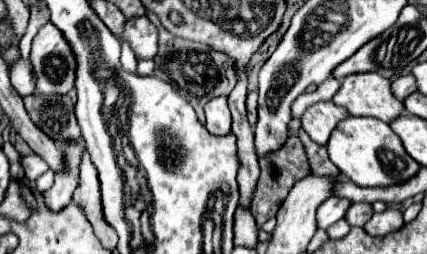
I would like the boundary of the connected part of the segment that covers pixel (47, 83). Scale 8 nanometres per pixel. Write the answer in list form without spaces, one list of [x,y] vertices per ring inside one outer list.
[[[49,22],[33,40],[31,64],[35,60],[35,96],[67,94],[73,88],[75,56],[63,34]]]

